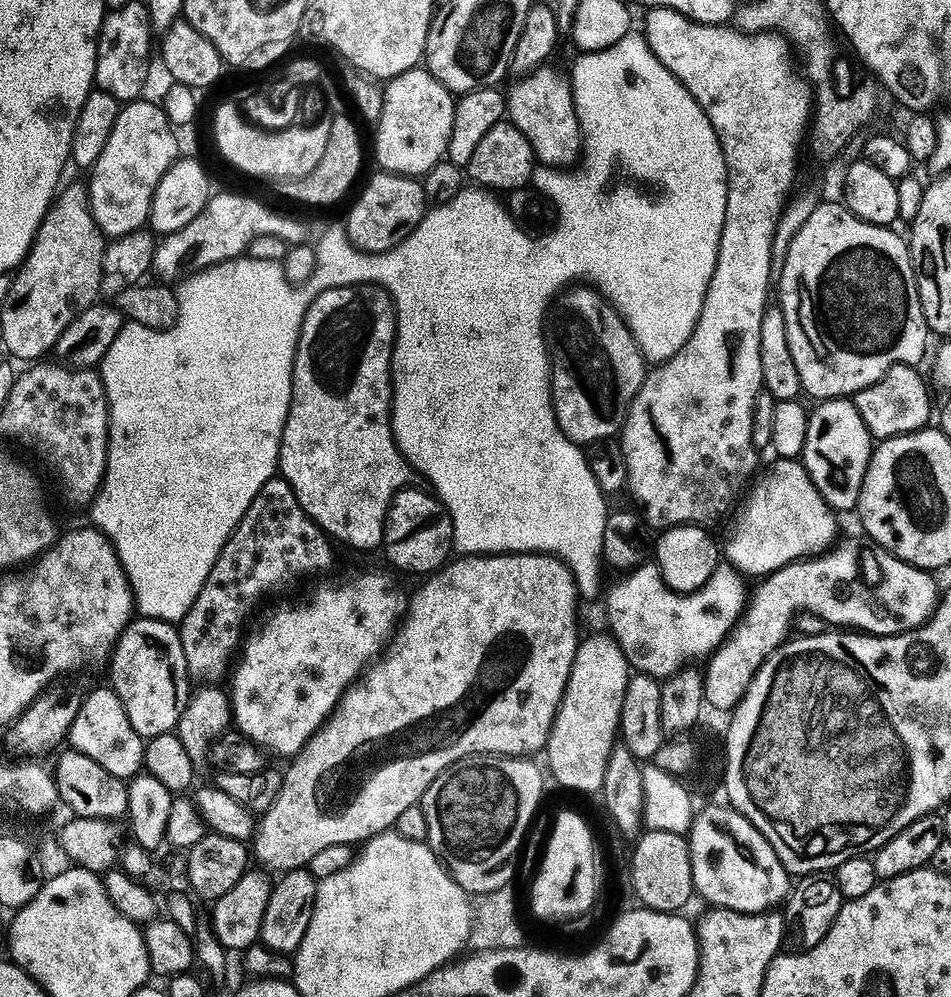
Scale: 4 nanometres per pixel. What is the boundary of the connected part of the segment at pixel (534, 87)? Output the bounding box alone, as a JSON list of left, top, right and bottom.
[507,66,584,170]

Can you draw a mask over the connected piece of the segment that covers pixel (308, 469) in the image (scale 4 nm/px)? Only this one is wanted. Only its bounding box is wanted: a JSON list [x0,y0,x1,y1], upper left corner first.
[279,286,414,552]

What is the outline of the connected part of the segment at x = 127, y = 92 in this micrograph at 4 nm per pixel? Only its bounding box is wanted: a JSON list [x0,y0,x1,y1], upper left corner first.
[96,2,154,102]

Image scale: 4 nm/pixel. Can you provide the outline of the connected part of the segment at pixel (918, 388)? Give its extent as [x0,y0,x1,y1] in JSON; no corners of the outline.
[854,364,932,441]

